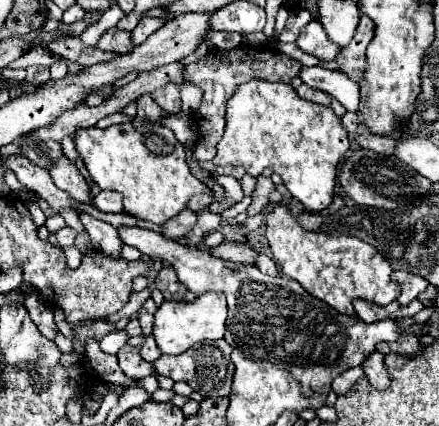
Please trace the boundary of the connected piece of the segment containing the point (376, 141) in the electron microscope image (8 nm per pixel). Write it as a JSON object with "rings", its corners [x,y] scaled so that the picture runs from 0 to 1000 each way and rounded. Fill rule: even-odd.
{"rings":[[[829,308],[825,317],[811,317],[811,331],[825,340],[825,345],[834,345],[834,350],[847,350],[847,354],[856,354],[856,359],[888,359],[893,364],[893,354],[897,354],[897,340],[902,340],[902,326],[897,322],[888,322],[888,317],[879,317],[879,322],[870,322],[870,317],[852,317],[852,312],[843,312],[843,308]]]}

